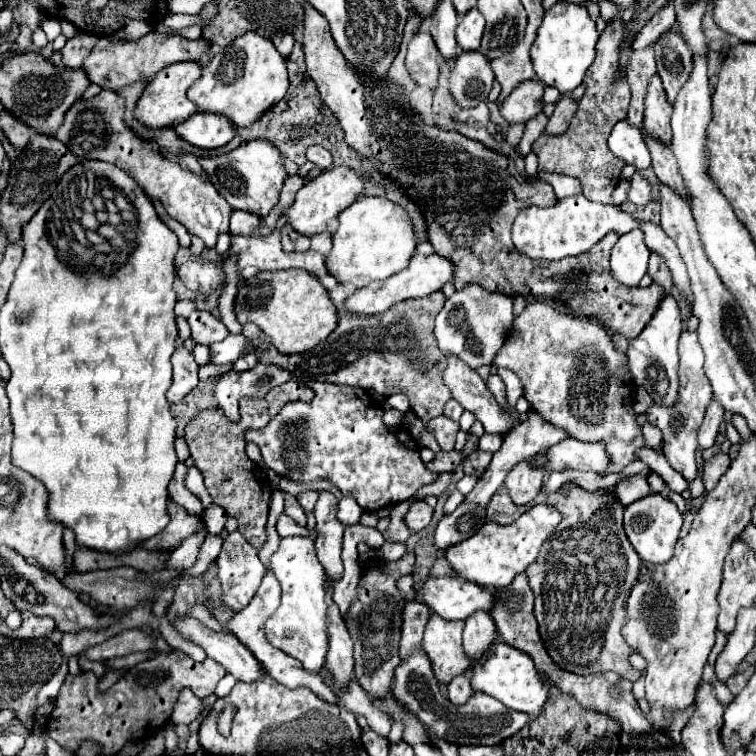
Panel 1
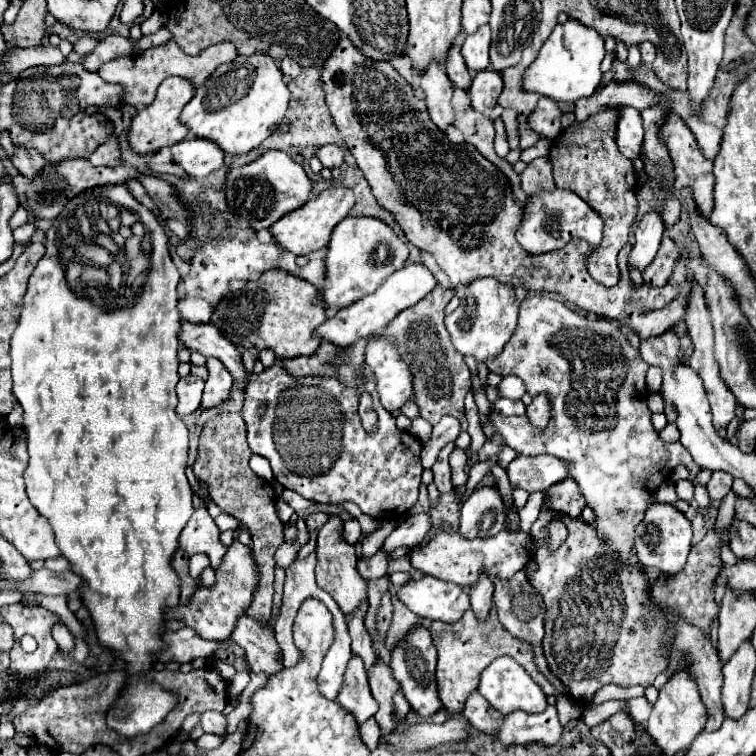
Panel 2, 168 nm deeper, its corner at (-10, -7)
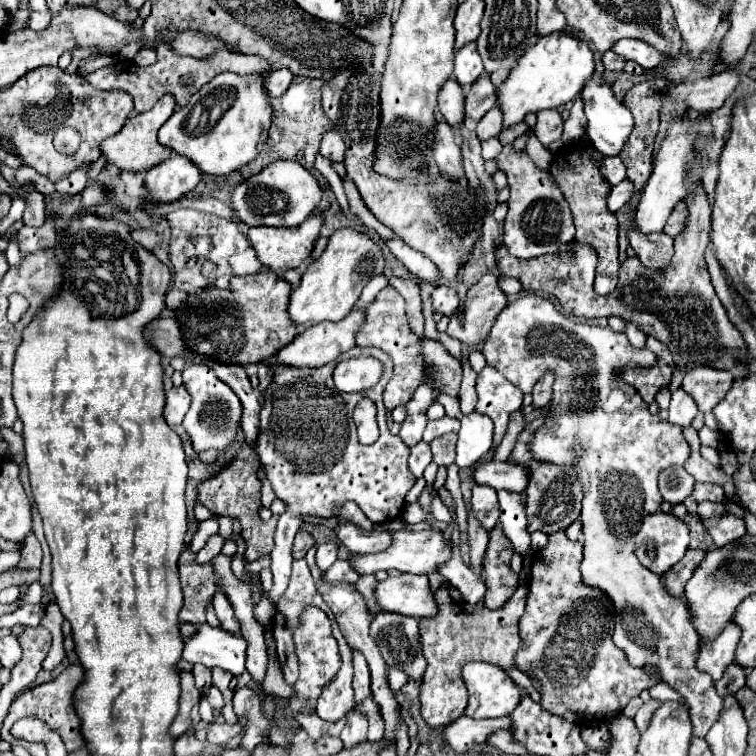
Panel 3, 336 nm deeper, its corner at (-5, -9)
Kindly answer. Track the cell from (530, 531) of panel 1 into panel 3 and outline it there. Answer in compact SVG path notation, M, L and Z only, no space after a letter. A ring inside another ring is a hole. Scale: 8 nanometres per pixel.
M395 531L395 533L391 533L391 545L383 553L353 555L349 559L349 563L355 571L359 571L359 575L389 571L389 569L397 569L401 573L429 575L429 573L437 571L439 563L445 563L449 559L451 559L451 543L445 543L443 533L439 533L439 531Z

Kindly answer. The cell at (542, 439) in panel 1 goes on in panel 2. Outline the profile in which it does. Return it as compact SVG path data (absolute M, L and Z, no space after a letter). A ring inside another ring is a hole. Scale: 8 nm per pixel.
M538 395L534 397L532 405L528 405L528 419L530 423L540 431L540 427L548 427L550 421L550 403L546 395Z

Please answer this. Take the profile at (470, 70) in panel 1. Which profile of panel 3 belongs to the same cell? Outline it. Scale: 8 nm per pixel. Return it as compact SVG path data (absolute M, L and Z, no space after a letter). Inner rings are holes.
M479 77L465 89L465 115L479 121L495 105L495 85L487 77Z

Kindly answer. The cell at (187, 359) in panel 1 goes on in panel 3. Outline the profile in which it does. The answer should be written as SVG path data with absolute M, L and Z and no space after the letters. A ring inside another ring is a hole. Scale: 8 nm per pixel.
M173 387L171 391L167 391L167 401L165 401L165 421L175 427L181 425L187 409L191 405L191 395L187 393L187 389L183 387Z

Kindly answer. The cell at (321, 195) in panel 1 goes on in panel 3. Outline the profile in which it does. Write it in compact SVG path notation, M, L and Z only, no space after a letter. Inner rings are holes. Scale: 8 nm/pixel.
M311 215L307 221L303 221L299 227L289 227L289 229L279 229L279 227L251 227L247 233L247 239L251 247L255 249L257 259L261 265L269 267L277 275L281 275L287 269L299 267L303 261L309 259L309 253L313 249L313 241L319 235L319 229L323 225L323 217Z

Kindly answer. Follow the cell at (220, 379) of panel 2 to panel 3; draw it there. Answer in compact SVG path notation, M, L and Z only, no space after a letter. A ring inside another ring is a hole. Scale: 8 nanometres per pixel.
M189 363L183 369L183 387L191 395L191 407L183 419L183 429L187 431L199 459L203 463L215 463L223 449L237 439L243 405L233 393L233 389L227 383L223 383L207 365Z

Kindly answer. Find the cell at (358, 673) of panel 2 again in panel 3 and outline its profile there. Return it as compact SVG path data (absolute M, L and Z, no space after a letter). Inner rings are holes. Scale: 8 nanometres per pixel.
M355 711L347 713L347 725L341 733L341 741L345 749L353 749L355 745L367 741L367 717L363 713L355 713Z

